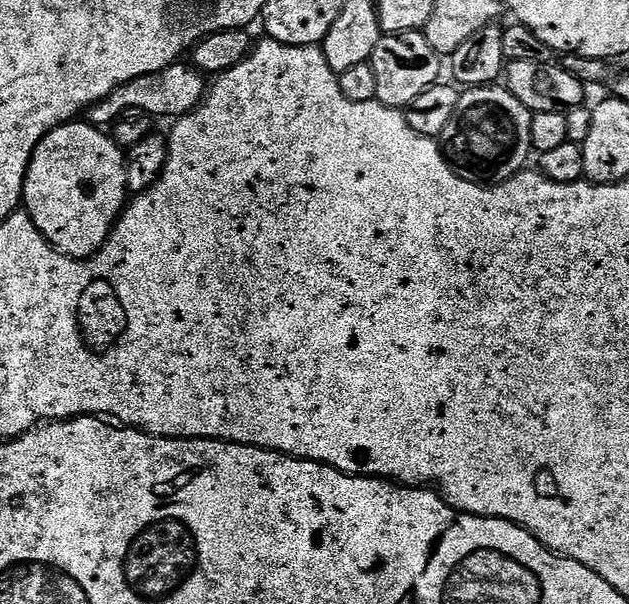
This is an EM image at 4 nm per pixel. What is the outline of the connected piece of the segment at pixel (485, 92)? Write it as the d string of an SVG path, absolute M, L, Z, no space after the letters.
M502 85L464 89L459 95L457 112L453 112L453 120L445 124L441 135L441 149L447 163L457 176L478 186L508 182L528 165L527 157L532 157L531 115L531 110Z

